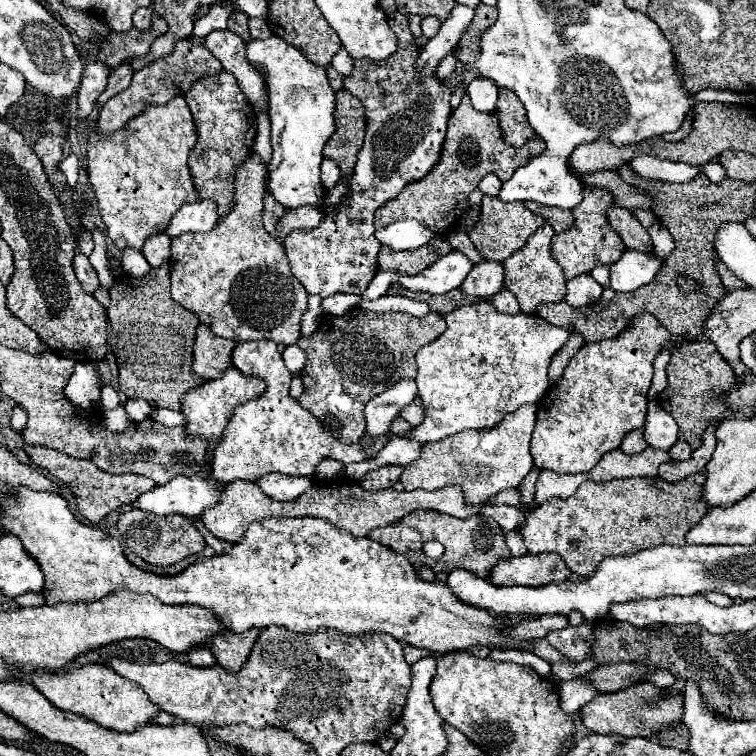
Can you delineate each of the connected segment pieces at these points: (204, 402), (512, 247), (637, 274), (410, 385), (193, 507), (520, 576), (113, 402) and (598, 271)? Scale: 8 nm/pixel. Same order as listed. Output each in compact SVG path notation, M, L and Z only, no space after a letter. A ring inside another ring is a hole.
M229 367L223 377L213 379L213 381L205 381L203 385L199 385L195 391L189 391L181 397L183 401L183 415L185 415L185 429L189 435L201 435L207 441L215 441L219 443L223 437L223 429L231 419L233 407L239 403L245 403L249 399L253 399L253 395L261 395L265 391L265 383L257 377L245 377L241 371L237 371L235 367Z
M483 195L483 203L481 203L481 219L473 225L473 229L467 233L469 239L473 241L473 245L477 247L477 251L485 257L485 259L493 259L493 261L505 261L511 253L515 253L527 239L529 235L533 235L545 221L531 213L525 203L517 201L517 203L505 203L499 197L489 197Z
M625 251L623 257L611 265L611 289L617 293L635 291L647 285L659 269L661 259L649 253Z
M405 379L383 391L381 395L373 397L365 407L365 443L363 447L369 447L367 439L385 437L389 433L389 427L393 419L401 413L403 407L407 407L417 397L417 385L413 379Z
M207 467L201 473L197 473L195 477L175 477L171 483L167 483L163 487L155 487L153 491L143 493L133 503L133 507L143 509L143 511L149 511L149 513L155 513L159 517L167 517L167 515L173 515L173 513L185 515L185 517L199 517L203 513L203 509L213 507L219 501L219 495L221 495L223 489L225 489L225 485L217 483L211 477L211 469Z
M539 553L511 557L499 561L491 571L491 581L495 585L529 585L541 587L549 583L561 583L571 577L571 569L563 563L557 553Z
M103 387L103 391L101 391L101 405L103 407L107 407L107 409L115 409L115 407L119 407L121 405L121 397L119 397L119 393L113 389L113 387Z
M607 265L595 267L595 269L591 271L591 277L593 277L601 287L609 287L609 267L607 267Z

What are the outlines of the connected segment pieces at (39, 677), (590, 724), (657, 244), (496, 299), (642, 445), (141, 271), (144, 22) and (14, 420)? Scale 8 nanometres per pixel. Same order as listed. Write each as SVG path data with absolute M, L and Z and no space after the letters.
M83 665L73 667L65 673L33 673L31 683L61 711L83 715L105 729L121 733L135 731L135 727L149 723L149 719L155 717L159 711L137 683L119 677L113 669L105 665Z
M637 683L615 693L601 693L579 709L581 721L593 733L619 733L623 737L651 737L663 727L673 725L683 717L683 695L671 695L653 683Z
M659 221L651 225L651 243L653 243L655 255L669 255L673 251L673 239Z
M503 289L503 291L495 293L495 295L491 297L491 303L493 303L493 307L495 307L499 313L509 313L509 315L521 313L521 311L519 311L519 303L517 303L515 295L513 295L509 289Z
M635 429L631 431L629 435L625 435L623 443L621 443L621 451L633 455L633 453L641 453L645 451L649 445L645 443L645 437L643 437L643 429Z
M129 249L123 251L123 255L121 255L121 267L131 277L143 277L151 269L149 263L147 263L147 259L143 257L143 253L141 251L133 251L133 249L131 251Z
M140 7L133 13L133 27L149 29L151 27L151 17L153 17L153 10L150 7Z
M13 407L13 415L11 415L11 429L21 433L25 429L25 423L27 423L27 413L23 407Z

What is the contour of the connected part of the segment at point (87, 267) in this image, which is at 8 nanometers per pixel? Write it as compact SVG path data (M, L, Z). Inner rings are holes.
M82 253L75 255L73 269L75 269L75 275L77 279L79 279L79 283L83 285L83 289L85 289L87 293L93 294L93 291L99 287L99 280L97 273L93 271L89 258Z

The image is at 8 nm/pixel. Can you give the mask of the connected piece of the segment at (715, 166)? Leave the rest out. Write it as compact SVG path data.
M709 161L707 165L703 165L703 173L713 183L719 183L726 177L726 171L715 161Z

